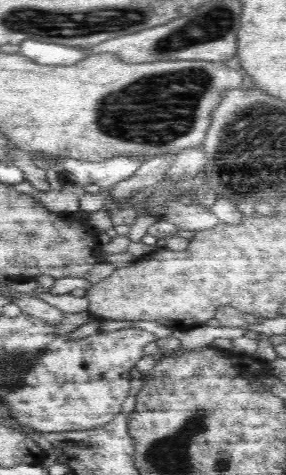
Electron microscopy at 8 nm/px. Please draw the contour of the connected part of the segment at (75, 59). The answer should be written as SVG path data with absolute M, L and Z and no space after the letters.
M26 39L19 46L19 54L45 66L74 65L93 55L88 48L66 47L56 43L44 43L38 39Z

